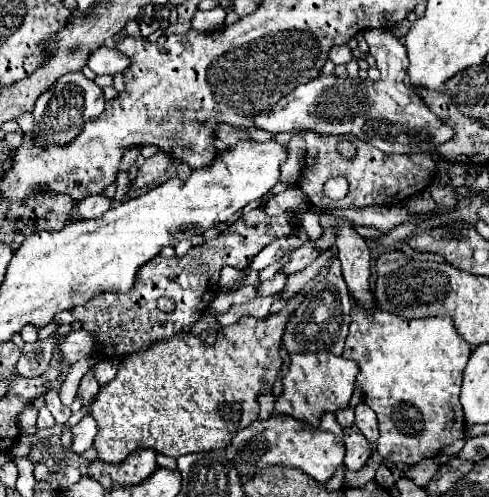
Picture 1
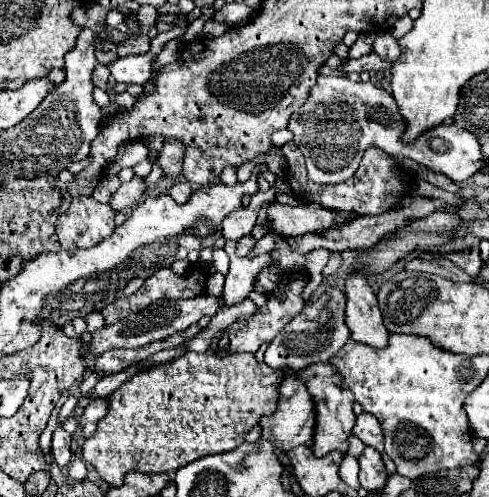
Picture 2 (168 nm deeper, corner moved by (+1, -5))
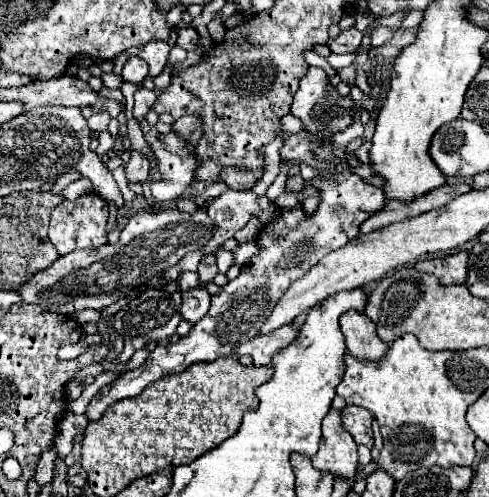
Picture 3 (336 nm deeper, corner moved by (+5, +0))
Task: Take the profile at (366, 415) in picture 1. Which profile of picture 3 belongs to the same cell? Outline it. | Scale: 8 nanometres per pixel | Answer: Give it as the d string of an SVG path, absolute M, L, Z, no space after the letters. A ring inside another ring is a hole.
M346 406L342 410L342 424L354 436L356 444L366 444L368 448L374 446L374 432L372 432L372 414L366 408Z

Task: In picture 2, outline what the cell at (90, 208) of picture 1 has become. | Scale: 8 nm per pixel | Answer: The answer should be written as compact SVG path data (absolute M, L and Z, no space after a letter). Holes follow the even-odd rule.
M134 175L132 181L124 183L114 195L112 195L112 201L110 201L110 207L114 211L118 209L128 209L132 207L134 203L138 203L146 193L146 183L144 183L144 177L138 177Z

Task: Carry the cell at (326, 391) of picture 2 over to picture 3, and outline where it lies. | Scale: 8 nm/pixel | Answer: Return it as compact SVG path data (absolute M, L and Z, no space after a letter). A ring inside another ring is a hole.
M332 408L322 420L322 440L318 454L312 458L314 468L332 472L334 476L354 478L358 468L356 442L342 428L342 412Z

